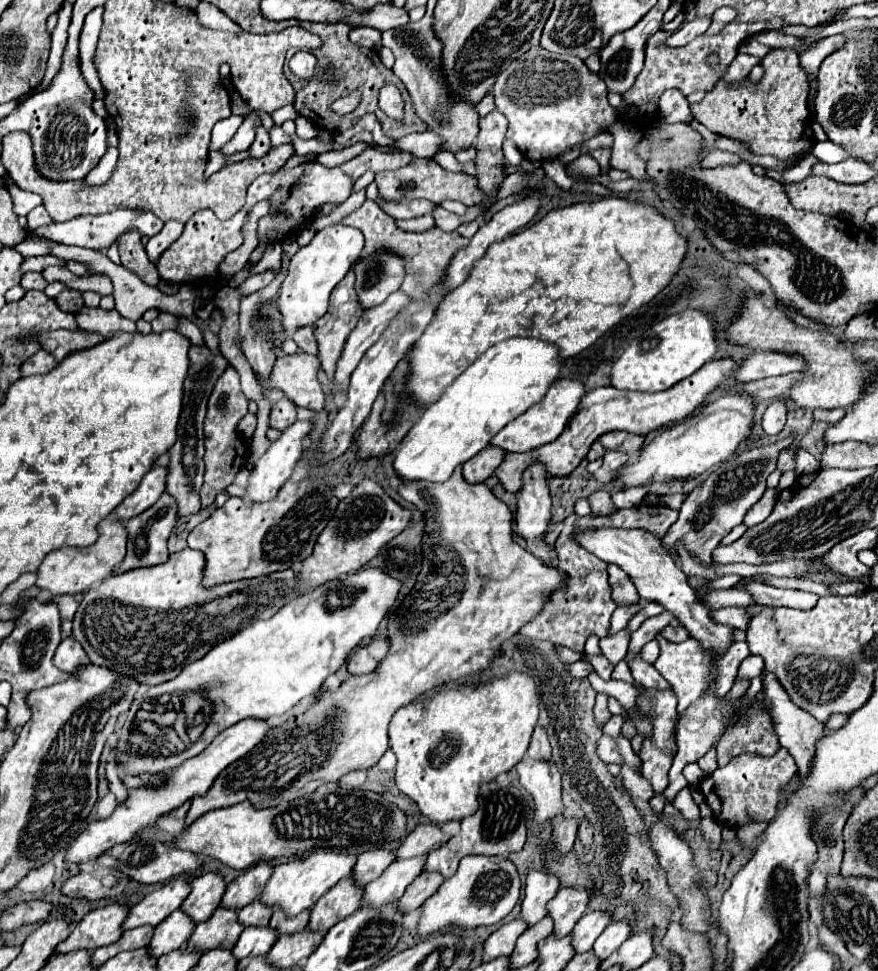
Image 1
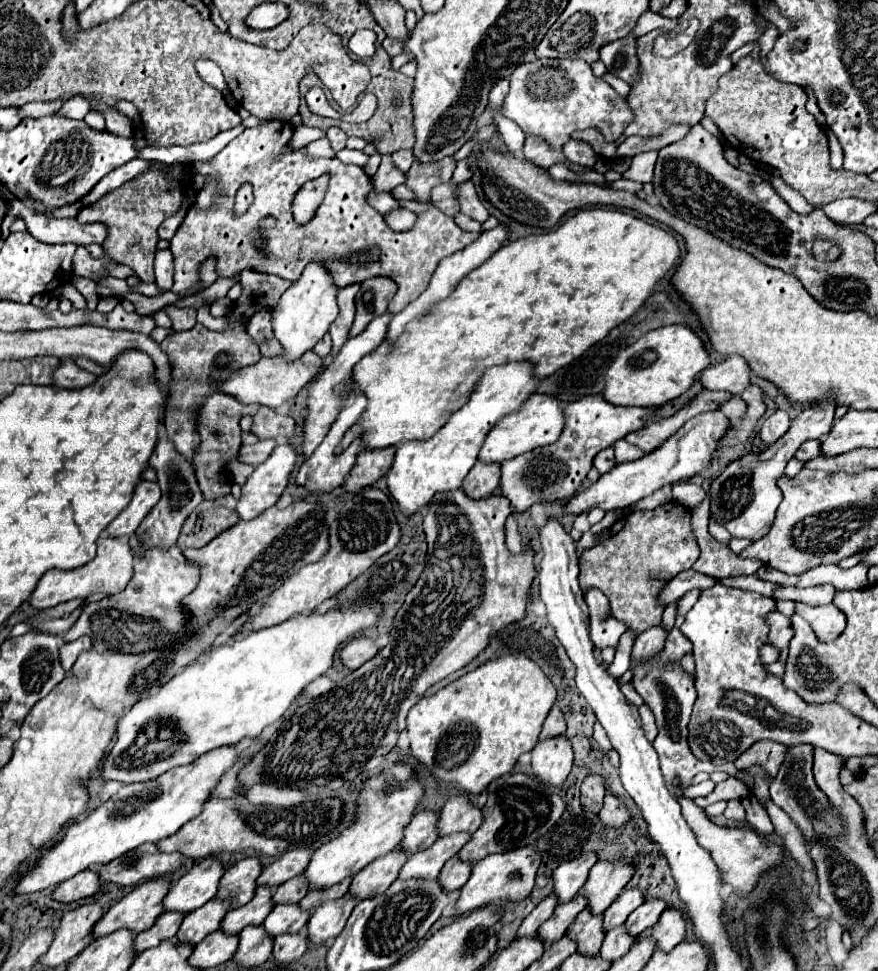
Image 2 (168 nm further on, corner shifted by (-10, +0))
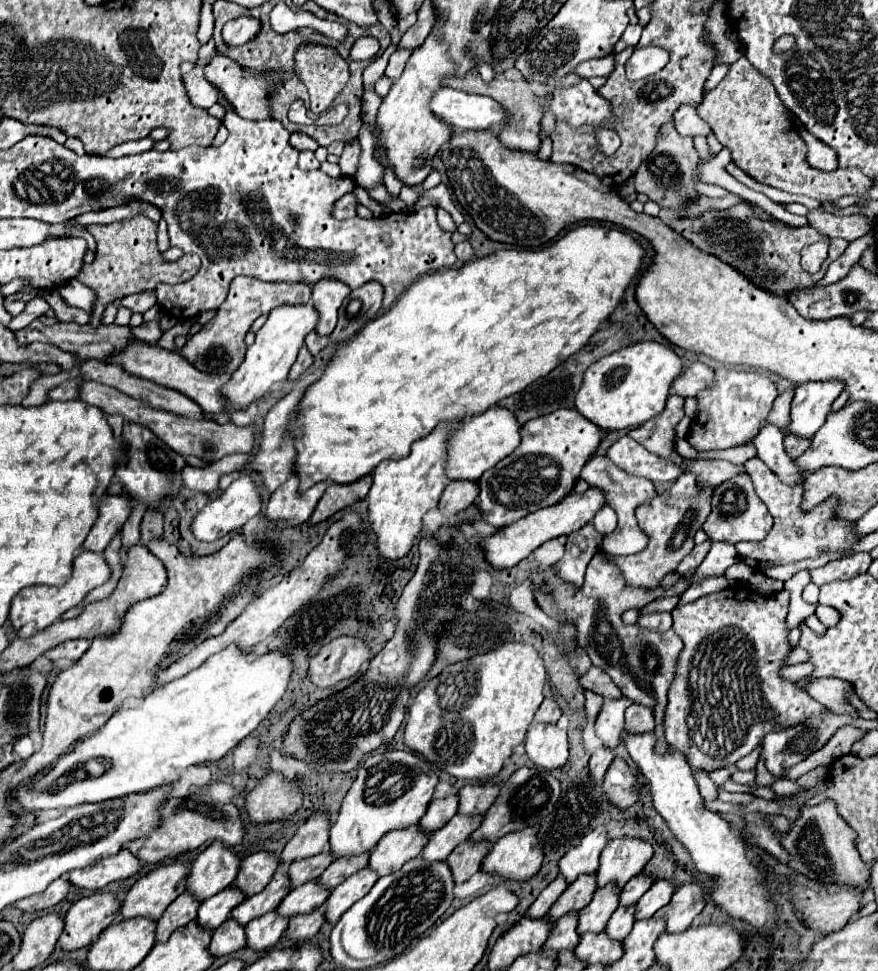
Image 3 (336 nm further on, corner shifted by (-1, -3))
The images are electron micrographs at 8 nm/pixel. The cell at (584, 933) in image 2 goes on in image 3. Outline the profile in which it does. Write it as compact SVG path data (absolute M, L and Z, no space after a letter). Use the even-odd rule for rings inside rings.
M607 886L607 890L597 890L593 894L593 900L583 910L579 910L579 924L577 924L579 936L583 936L585 932L593 934L603 932L611 914L617 908L617 900L619 890L611 890L611 886Z

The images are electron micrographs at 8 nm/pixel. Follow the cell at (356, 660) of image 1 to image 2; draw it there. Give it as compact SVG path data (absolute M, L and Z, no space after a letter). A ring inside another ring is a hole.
M354 637L340 649L340 663L348 669L358 669L378 653L376 645L368 637Z

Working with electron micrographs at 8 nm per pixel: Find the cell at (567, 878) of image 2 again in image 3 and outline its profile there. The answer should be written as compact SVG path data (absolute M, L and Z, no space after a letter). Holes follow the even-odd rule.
M605 826L595 828L591 834L583 838L583 842L571 848L559 860L559 874L565 878L567 884L575 882L583 874L595 874L599 866L599 854L607 844L607 830Z

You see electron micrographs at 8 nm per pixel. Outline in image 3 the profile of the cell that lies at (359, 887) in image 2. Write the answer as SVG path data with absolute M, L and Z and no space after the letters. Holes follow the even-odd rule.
M409 826L407 830L393 830L385 834L375 850L369 856L369 868L377 872L377 876L387 876L399 870L407 860L421 854L427 844L429 834L417 830L417 826Z

